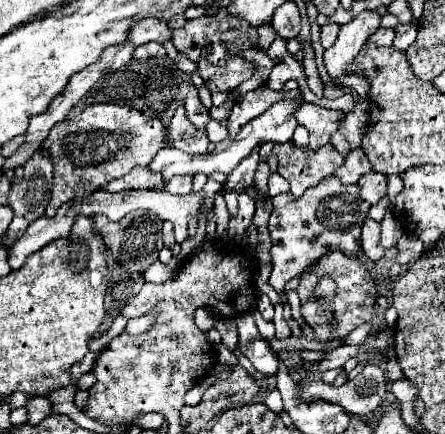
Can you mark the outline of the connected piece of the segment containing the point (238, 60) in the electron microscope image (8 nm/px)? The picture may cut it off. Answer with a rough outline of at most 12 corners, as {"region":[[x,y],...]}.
{"region":[[212,43],[202,47],[198,75],[218,91],[236,89],[254,73],[254,63],[238,53],[226,65],[208,61]]}

